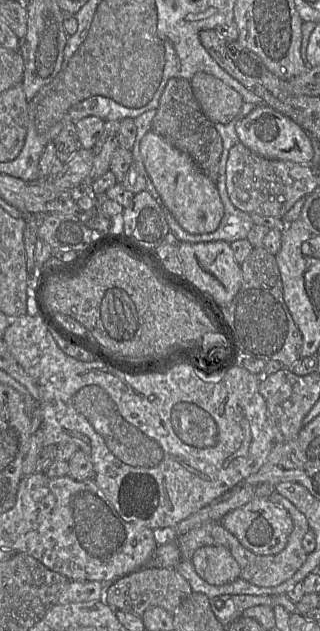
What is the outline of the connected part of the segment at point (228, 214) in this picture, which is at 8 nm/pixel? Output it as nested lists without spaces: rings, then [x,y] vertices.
[[[216,181],[217,190],[224,206],[224,215],[219,227],[212,233],[190,234],[180,227],[168,209],[163,209],[170,231],[180,242],[202,243],[211,241],[225,241],[229,244],[246,239],[254,225],[251,216],[236,208],[230,198],[226,196],[221,181]]]

